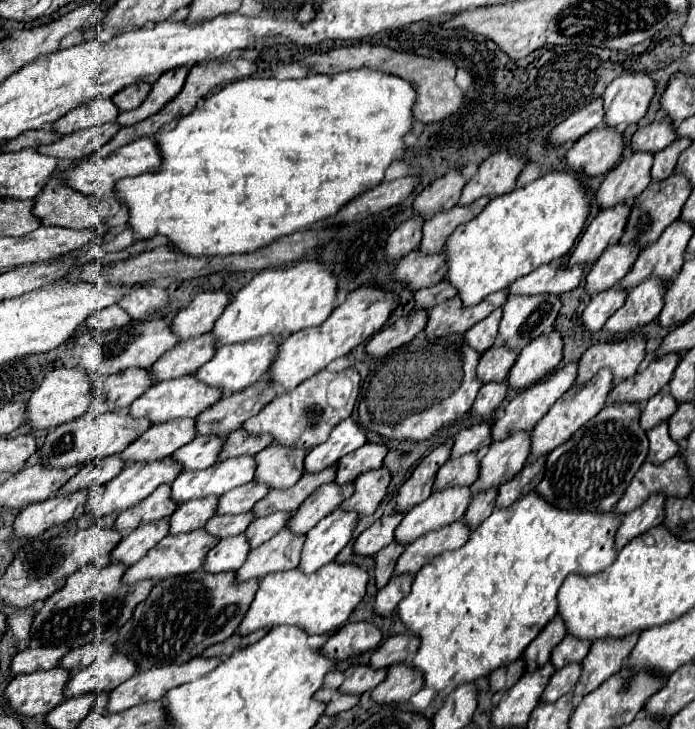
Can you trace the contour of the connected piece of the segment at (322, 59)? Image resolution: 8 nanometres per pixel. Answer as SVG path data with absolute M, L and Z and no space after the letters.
M360 43L360 45L346 45L346 47L338 47L332 49L328 53L322 55L310 55L304 59L306 65L314 67L316 73L342 73L342 71L352 71L352 69L376 69L376 71L384 71L384 73L392 73L398 75L406 81L410 81L418 93L416 105L414 105L414 117L422 123L436 123L442 121L450 115L454 115L456 111L460 111L460 105L464 103L464 91L460 91L454 83L454 75L456 75L456 65L452 63L452 59L430 59L430 57L422 57L422 55L412 55L412 53L400 53L388 47L380 47L380 45L370 45L370 43Z

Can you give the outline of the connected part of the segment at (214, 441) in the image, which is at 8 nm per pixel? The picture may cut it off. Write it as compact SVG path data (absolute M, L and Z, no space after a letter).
M196 435L190 443L172 453L172 461L176 461L182 471L198 471L216 463L216 455L220 453L224 437L214 435Z

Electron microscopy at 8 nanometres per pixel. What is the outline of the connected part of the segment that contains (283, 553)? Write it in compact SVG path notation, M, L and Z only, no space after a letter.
M288 529L276 533L270 541L252 549L244 565L236 571L236 581L264 579L270 573L290 571L298 567L304 535L292 535Z

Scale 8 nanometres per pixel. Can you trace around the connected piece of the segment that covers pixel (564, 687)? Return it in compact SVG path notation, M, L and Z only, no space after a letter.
M570 663L570 665L566 665L566 667L562 667L560 671L556 671L556 673L550 677L548 685L544 687L540 701L552 703L552 701L560 699L562 695L566 695L568 691L572 691L572 687L576 685L576 681L578 681L578 677L580 677L580 669L582 669L582 667L580 667L578 663Z

